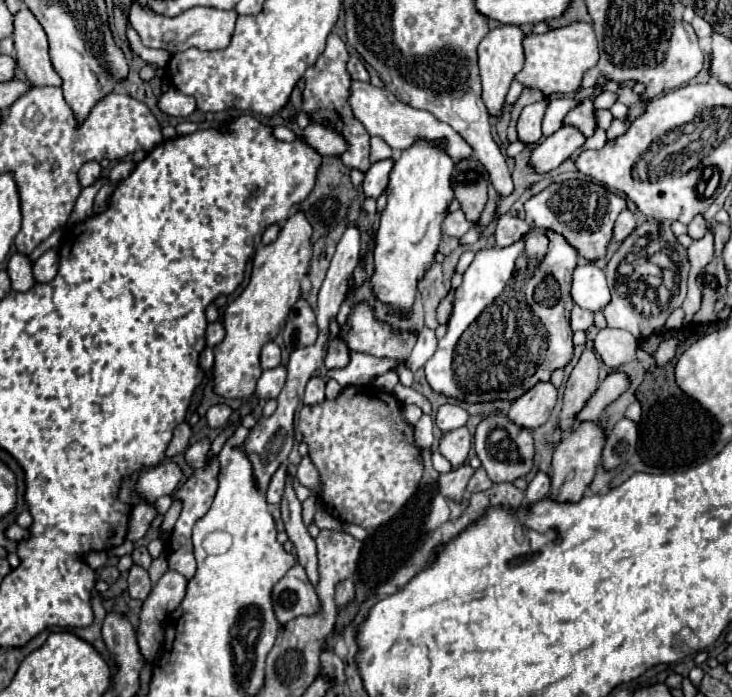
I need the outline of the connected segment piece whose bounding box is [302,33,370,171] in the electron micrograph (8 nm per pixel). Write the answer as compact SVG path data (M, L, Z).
M330 33L324 53L304 73L306 87L304 87L304 93L302 93L302 97L304 97L304 107L302 109L310 115L310 119L320 121L320 123L328 123L328 125L336 127L344 135L344 139L350 145L348 151L344 151L340 155L346 167L356 167L356 169L368 171L368 167L370 167L370 159L368 159L370 135L366 133L364 125L358 119L354 119L352 109L350 109L350 85L352 85L352 79L350 79L350 75L346 71L346 61L348 61L348 51L346 51L344 41L336 33Z

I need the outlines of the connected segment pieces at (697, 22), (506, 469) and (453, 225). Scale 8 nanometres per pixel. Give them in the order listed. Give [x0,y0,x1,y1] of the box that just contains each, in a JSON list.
[[692,17,714,39],[474,411,534,483],[442,209,472,237]]

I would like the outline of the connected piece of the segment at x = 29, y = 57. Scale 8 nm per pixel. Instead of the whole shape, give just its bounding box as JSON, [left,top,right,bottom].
[14,7,62,87]

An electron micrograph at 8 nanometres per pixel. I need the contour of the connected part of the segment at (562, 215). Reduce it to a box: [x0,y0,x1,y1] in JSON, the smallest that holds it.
[524,181,626,261]

